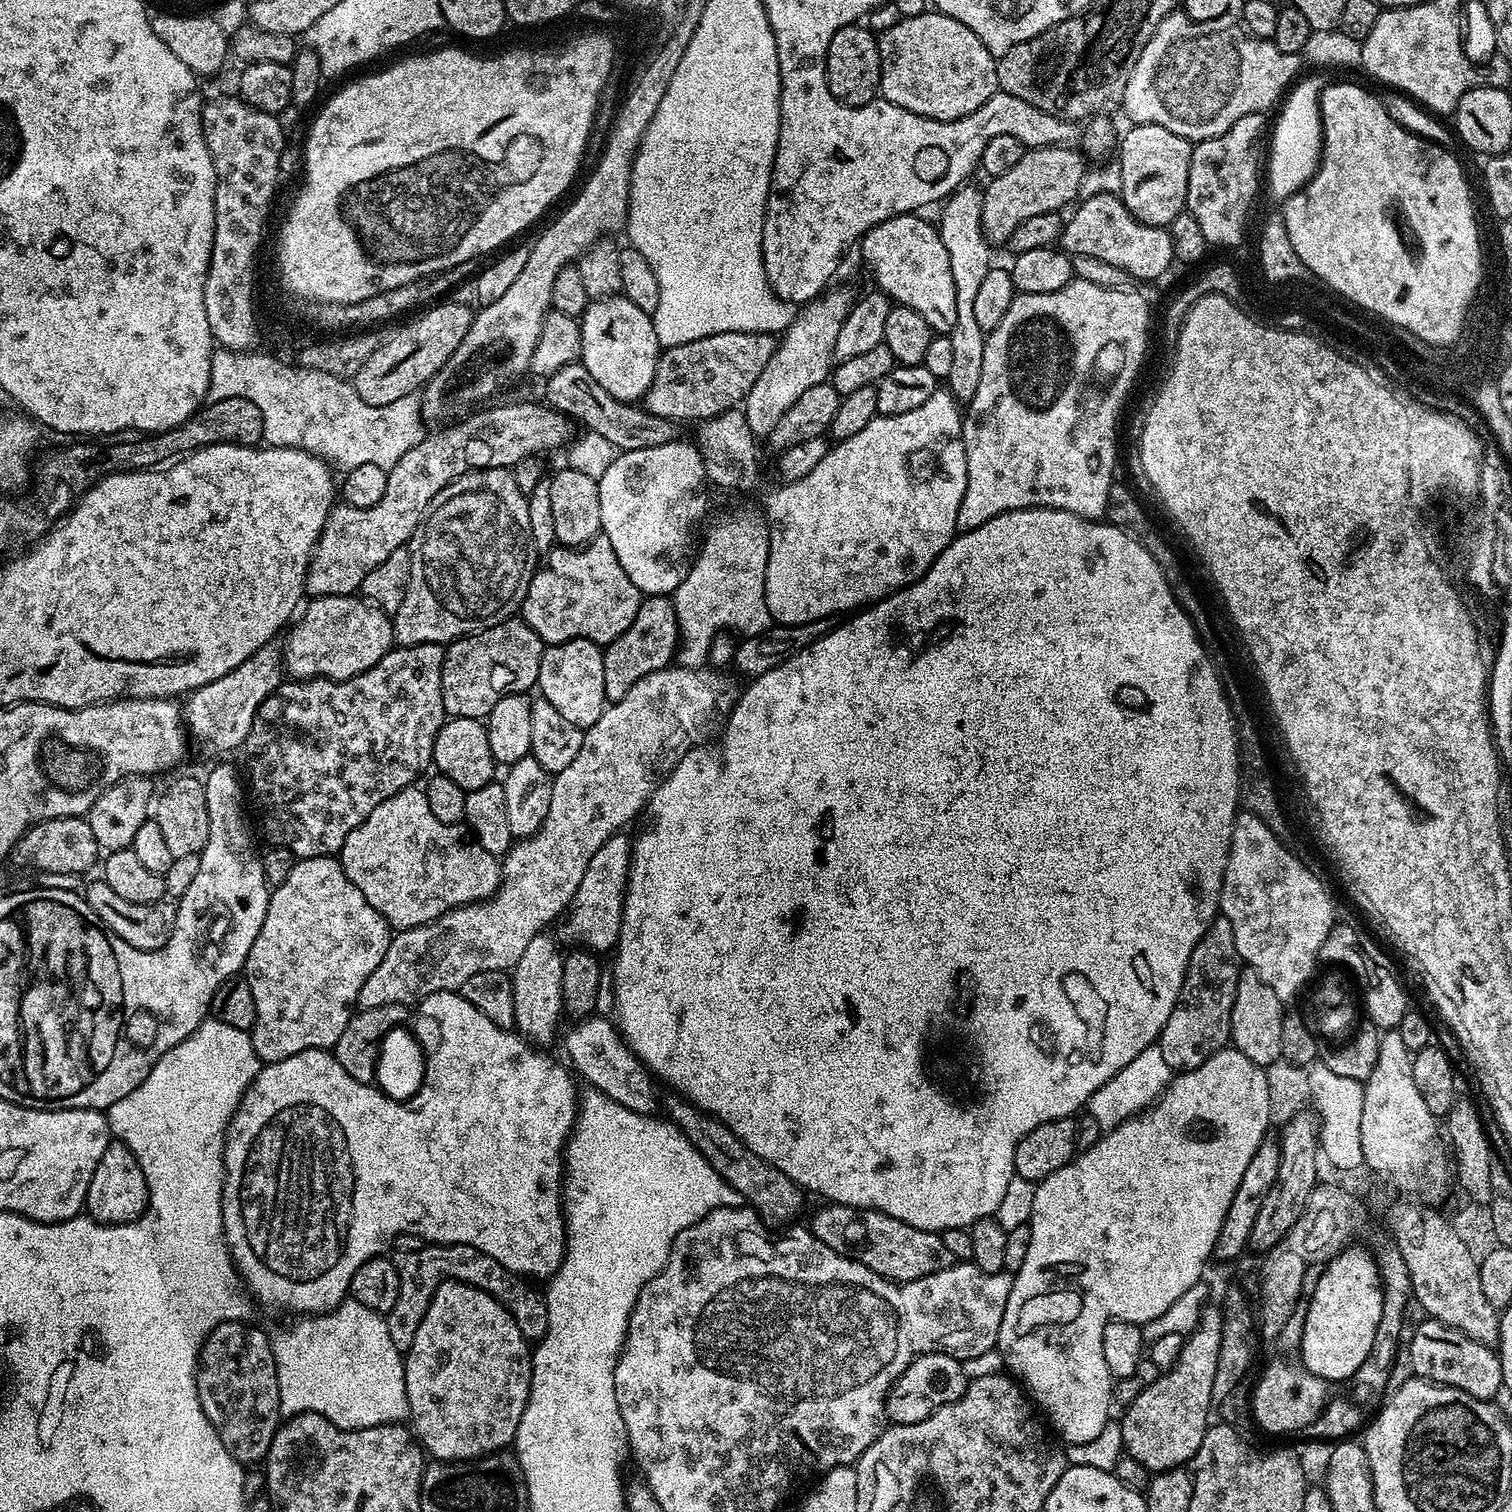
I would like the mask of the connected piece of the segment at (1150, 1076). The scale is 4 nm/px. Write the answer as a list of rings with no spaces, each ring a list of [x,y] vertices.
[[[1153,1046],[1142,1050],[1142,1054],[1137,1054],[1114,1074],[1094,1094],[1090,1094],[1086,1105],[1087,1115],[1098,1122],[1101,1130],[1111,1130],[1117,1128],[1122,1122],[1126,1122],[1132,1116],[1139,1116],[1146,1108],[1151,1108],[1159,1100],[1161,1094],[1168,1089],[1174,1073],[1170,1066],[1166,1066],[1166,1057],[1162,1055],[1162,1050],[1158,1046]]]

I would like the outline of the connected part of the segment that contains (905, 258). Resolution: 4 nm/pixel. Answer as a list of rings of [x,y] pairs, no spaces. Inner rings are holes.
[[[909,214],[906,216],[895,216],[890,218],[886,222],[882,222],[878,226],[874,226],[868,231],[865,236],[861,236],[858,241],[858,249],[860,248],[860,256],[864,259],[864,264],[868,267],[868,272],[872,275],[872,280],[877,289],[883,292],[885,296],[888,297],[889,301],[895,302],[901,308],[909,308],[914,310],[918,314],[922,314],[922,318],[926,318],[926,322],[930,327],[932,327],[933,333],[936,334],[948,334],[951,333],[954,322],[956,321],[956,299],[954,298],[954,280],[950,275],[950,260],[949,255],[946,254],[946,248],[942,246],[942,238],[938,231],[937,225],[935,223],[927,224],[923,220],[923,215],[920,214]]]

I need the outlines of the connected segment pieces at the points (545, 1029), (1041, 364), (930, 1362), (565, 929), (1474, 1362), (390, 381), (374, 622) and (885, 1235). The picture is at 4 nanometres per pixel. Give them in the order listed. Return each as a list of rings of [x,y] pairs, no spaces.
[[[543,931],[530,938],[526,950],[522,950],[516,967],[510,972],[514,990],[515,1031],[536,1046],[548,1046],[544,1044],[550,1043],[555,1038],[556,1023],[564,1012],[562,970],[565,953],[560,952],[559,946],[556,945],[557,937],[548,935],[547,931]]]
[[[1073,278],[1066,286],[1062,286],[1062,290],[1054,290],[1054,294],[1026,294],[1022,292],[1012,299],[1010,310],[1006,310],[1002,322],[998,322],[998,326],[994,326],[994,330],[987,333],[982,350],[982,376],[978,378],[978,388],[974,390],[974,398],[967,401],[966,411],[962,416],[968,485],[966,494],[962,494],[962,506],[958,506],[957,533],[963,534],[974,530],[990,518],[1001,516],[1003,512],[1013,512],[1019,508],[1057,508],[1063,512],[1081,516],[1084,520],[1100,520],[1107,513],[1110,488],[1098,488],[1102,482],[1102,476],[1098,476],[1098,478],[1092,476],[1096,472],[1090,472],[1092,466],[1086,466],[1090,458],[1080,458],[1082,456],[1080,450],[1084,446],[1074,446],[1074,444],[1080,444],[1080,438],[1084,440],[1084,436],[1092,432],[1092,428],[1090,428],[1092,414],[1090,412],[1094,412],[1094,406],[1098,404],[1098,394],[1100,394],[1096,384],[1102,382],[1102,378],[1112,378],[1120,370],[1124,356],[1128,358],[1126,348],[1138,348],[1138,342],[1142,348],[1142,330],[1150,330],[1148,304],[1136,293],[1136,290],[1094,286],[1094,282]]]
[[[927,1352],[922,1354],[892,1384],[892,1389],[884,1398],[884,1415],[892,1424],[913,1424],[922,1422],[934,1410],[962,1398],[962,1394],[968,1389],[968,1375],[964,1373],[964,1366],[955,1356],[948,1356],[945,1352]]]
[[[627,831],[616,832],[609,840],[598,846],[598,854],[590,858],[586,874],[576,891],[576,899],[567,913],[568,921],[561,926],[559,935],[568,940],[577,940],[577,945],[593,953],[611,953],[620,943],[620,927],[624,914],[625,893],[628,891],[628,868],[632,864],[633,841],[628,840]]]
[[[1431,1318],[1421,1319],[1416,1325],[1413,1340],[1406,1345],[1408,1360],[1417,1377],[1457,1388],[1479,1400],[1492,1400],[1496,1391],[1501,1391],[1504,1379],[1499,1355],[1489,1345],[1479,1344],[1466,1334]]]
[[[436,302],[427,307],[420,317],[404,324],[393,336],[380,343],[378,350],[366,358],[362,370],[354,377],[354,387],[359,398],[370,406],[387,406],[398,398],[419,393],[428,381],[442,370],[442,366],[462,346],[466,330],[472,325],[473,309],[464,304]]]
[[[317,596],[307,601],[306,607],[299,613],[298,619],[291,625],[292,633],[288,636],[288,645],[282,648],[282,668],[293,681],[314,680],[349,680],[366,670],[370,670],[393,647],[393,621],[389,613],[368,603],[363,598],[350,596]]]
[[[845,1204],[823,1205],[812,1216],[810,1231],[823,1244],[830,1246],[838,1254],[851,1260],[862,1262],[874,1274],[902,1285],[911,1280],[934,1274],[938,1270],[951,1268],[954,1261],[950,1250],[946,1250],[940,1233],[918,1230],[885,1212],[875,1212],[872,1208],[851,1208]]]

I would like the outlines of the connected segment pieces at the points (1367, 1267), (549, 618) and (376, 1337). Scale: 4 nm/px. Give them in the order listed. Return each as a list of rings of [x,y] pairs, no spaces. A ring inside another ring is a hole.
[[[1352,1247],[1336,1252],[1337,1256],[1317,1278],[1308,1308],[1303,1309],[1304,1329],[1298,1349],[1299,1359],[1308,1371],[1329,1382],[1351,1381],[1374,1346],[1382,1318],[1383,1290],[1376,1260],[1367,1247]]]
[[[596,536],[578,548],[553,547],[532,576],[522,605],[522,618],[539,634],[545,645],[567,640],[593,640],[607,646],[634,622],[642,594],[626,578],[610,538]]]
[[[346,1298],[329,1312],[297,1320],[300,1320],[297,1324],[280,1328],[276,1333],[273,1331],[270,1336],[280,1387],[280,1411],[285,1417],[313,1412],[346,1430],[398,1424],[409,1419],[404,1356],[390,1339],[387,1319],[381,1313],[370,1310],[370,1306],[362,1306],[362,1302]]]

